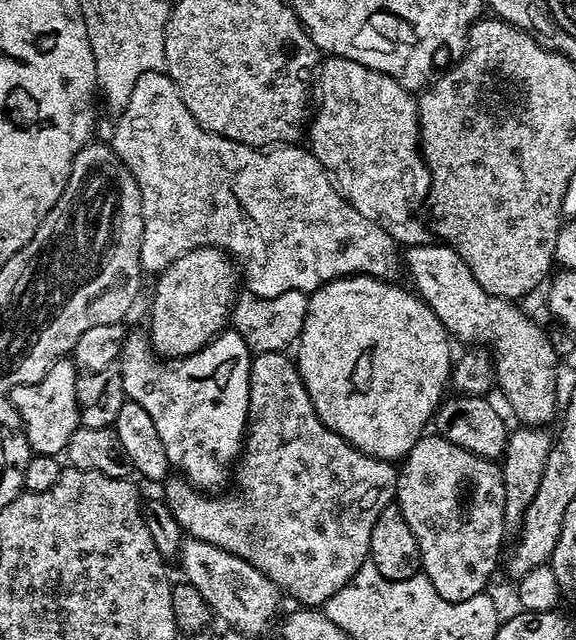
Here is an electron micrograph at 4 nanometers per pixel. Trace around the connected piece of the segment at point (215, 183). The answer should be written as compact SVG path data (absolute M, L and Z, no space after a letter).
M146 72L141 74L141 78L137 78L137 86L133 86L133 95L129 97L129 106L125 106L125 110L114 123L115 133L109 137L109 143L119 155L120 164L133 174L143 203L141 266L144 273L164 272L173 261L181 258L181 254L189 254L189 250L194 248L220 248L241 269L242 283L243 280L247 283L246 291L250 295L261 298L277 298L277 294L285 294L289 290L310 294L328 284L330 280L341 280L345 276L373 276L376 280L391 282L396 279L395 275L401 272L400 245L380 224L375 224L369 218L365 218L365 214L361 214L361 210L357 210L350 202L343 199L330 174L321 166L321 162L310 150L303 146L272 146L266 150L250 148L247 144L205 130L197 122L197 118L193 118L189 106L185 106L177 86L171 81L170 76L163 72Z

